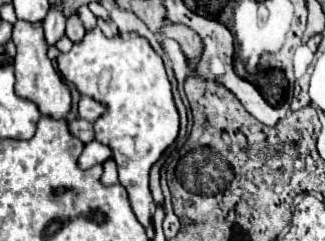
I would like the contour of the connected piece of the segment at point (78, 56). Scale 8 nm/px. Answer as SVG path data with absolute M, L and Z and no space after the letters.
M95 27L85 31L85 37L69 53L57 57L57 67L63 79L73 83L81 95L105 105L105 113L93 121L95 139L113 151L119 183L127 189L133 213L141 225L149 225L153 207L149 171L179 133L179 115L161 57L139 33L109 39Z

